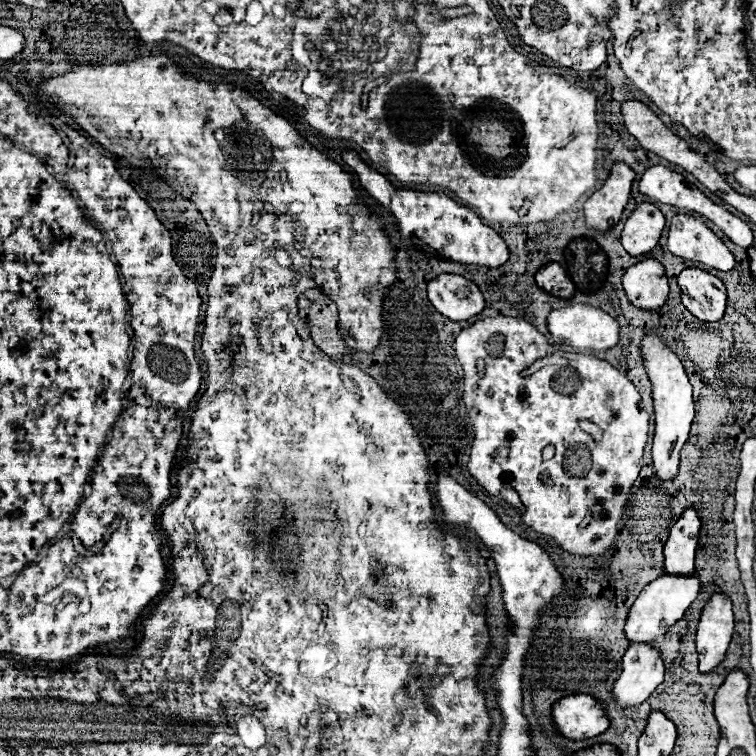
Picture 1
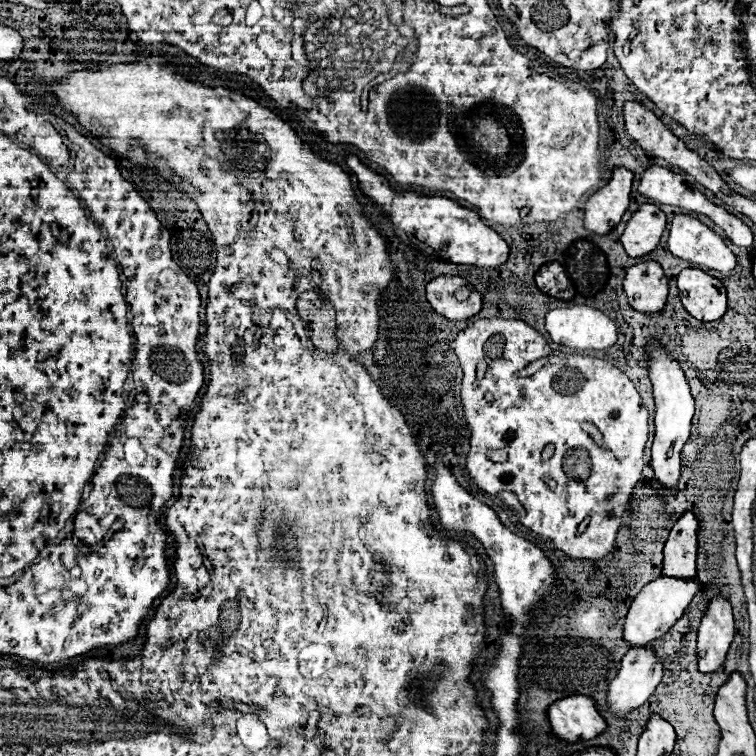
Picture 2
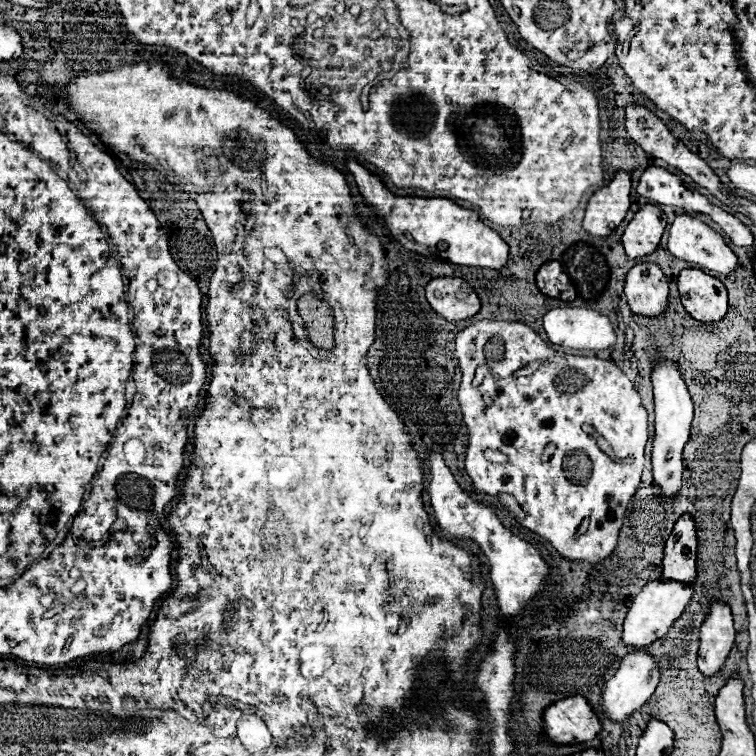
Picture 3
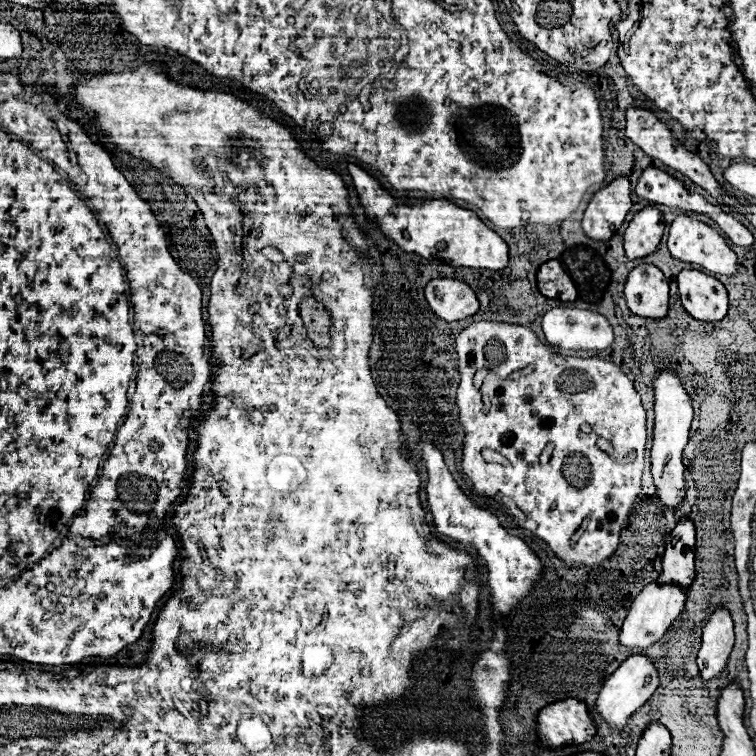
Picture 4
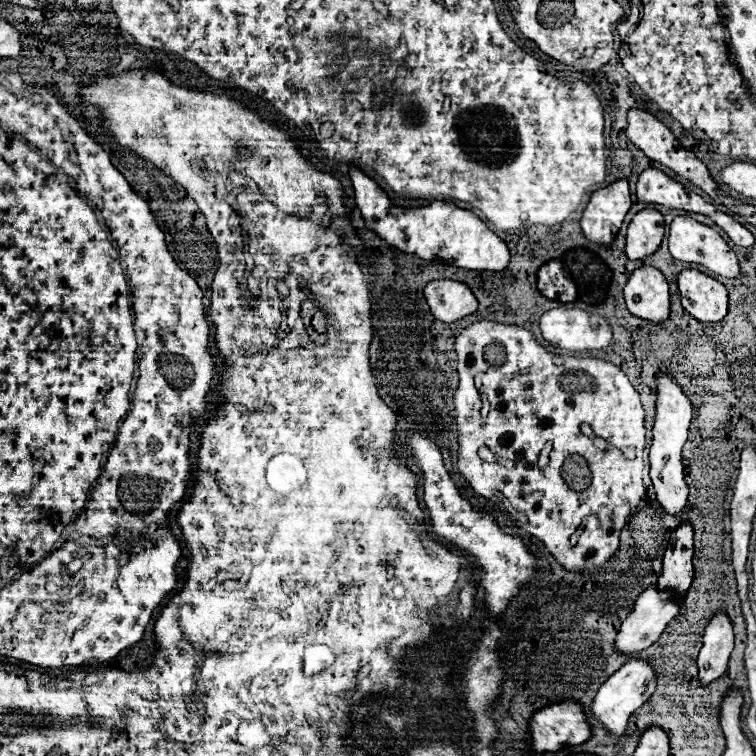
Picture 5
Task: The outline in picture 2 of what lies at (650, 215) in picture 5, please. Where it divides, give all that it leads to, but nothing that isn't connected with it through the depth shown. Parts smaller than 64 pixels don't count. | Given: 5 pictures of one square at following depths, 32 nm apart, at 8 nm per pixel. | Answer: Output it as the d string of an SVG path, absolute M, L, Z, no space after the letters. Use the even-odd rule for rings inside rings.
M642 204L638 212L628 220L626 230L622 234L622 244L630 258L638 258L650 254L666 228L666 214L654 204Z

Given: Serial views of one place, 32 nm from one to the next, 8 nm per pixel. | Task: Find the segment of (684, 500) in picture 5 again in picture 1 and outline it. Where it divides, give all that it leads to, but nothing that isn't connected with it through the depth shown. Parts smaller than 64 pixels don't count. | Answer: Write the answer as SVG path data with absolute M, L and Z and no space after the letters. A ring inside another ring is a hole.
M646 334L642 340L642 358L646 372L654 386L654 410L656 410L656 432L652 444L652 464L656 468L656 476L664 482L672 482L678 474L680 466L680 450L688 440L690 424L694 418L694 400L692 386L682 368L682 362L656 334Z

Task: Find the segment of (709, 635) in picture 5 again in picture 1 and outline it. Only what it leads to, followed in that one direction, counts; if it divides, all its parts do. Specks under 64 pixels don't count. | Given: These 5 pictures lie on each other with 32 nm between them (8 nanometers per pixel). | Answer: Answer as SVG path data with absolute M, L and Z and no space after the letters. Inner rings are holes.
M714 594L706 604L700 624L696 628L700 672L710 672L724 660L732 634L734 634L732 602L724 594Z

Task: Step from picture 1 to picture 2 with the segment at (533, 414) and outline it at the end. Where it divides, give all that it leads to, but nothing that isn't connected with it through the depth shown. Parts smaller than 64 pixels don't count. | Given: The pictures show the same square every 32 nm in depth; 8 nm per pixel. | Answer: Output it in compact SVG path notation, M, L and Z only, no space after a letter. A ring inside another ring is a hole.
M486 318L486 320L478 320L474 322L472 326L468 326L466 330L462 330L458 336L456 336L456 356L460 360L460 366L464 370L464 378L462 378L462 390L460 390L460 398L462 398L462 408L464 408L464 416L466 416L466 422L470 426L470 432L472 432L472 438L470 438L470 452L468 452L468 460L466 460L466 468L468 468L468 474L474 478L474 482L478 484L478 488L482 491L497 495L502 490L508 490L508 492L514 492L520 500L520 504L524 506L526 510L526 526L540 534L540 536L548 536L554 546L558 550L562 550L566 556L570 558L586 558L586 560L600 560L604 558L606 554L610 554L614 550L614 544L616 544L616 534L618 534L618 528L622 524L622 514L628 506L628 500L632 496L632 490L636 488L638 480L640 480L640 474L642 474L642 466L644 466L644 446L646 446L646 440L648 440L648 412L646 408L642 406L640 402L640 394L636 392L634 384L628 380L628 376L624 372L620 372L616 366L612 366L610 362L606 360L598 360L598 358L592 358L592 356L580 356L580 354L562 354L562 352L556 352L548 346L548 342L544 340L544 336L540 332L536 332L534 328L530 328L528 324L520 322L520 320L494 320L494 318ZM548 356L554 356L556 360L560 362L554 362L554 364L544 364L538 372L534 372L532 376L518 376L516 372L520 372L522 368L526 368L530 362L534 360L540 360L540 358L548 358ZM480 366L486 366L486 374L476 380L476 372ZM486 396L492 398L492 402L486 400ZM582 422L590 422L594 424L600 432L602 432L602 438L604 438L604 446L598 446L590 434L586 434L580 424ZM554 442L556 444L556 452L554 456L548 460L548 462L542 462L540 460L540 454L544 450L546 444ZM494 448L500 448L508 454L508 460L506 462L492 462L486 458L486 450L494 450ZM588 518L588 526L580 532L580 526L586 522Z

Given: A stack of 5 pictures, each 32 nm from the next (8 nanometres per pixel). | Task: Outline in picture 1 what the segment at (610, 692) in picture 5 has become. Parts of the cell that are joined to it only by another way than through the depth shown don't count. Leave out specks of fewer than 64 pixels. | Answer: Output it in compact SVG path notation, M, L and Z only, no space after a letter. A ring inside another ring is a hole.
M630 644L622 658L622 672L612 684L612 700L626 710L640 706L662 682L664 664L652 644Z

